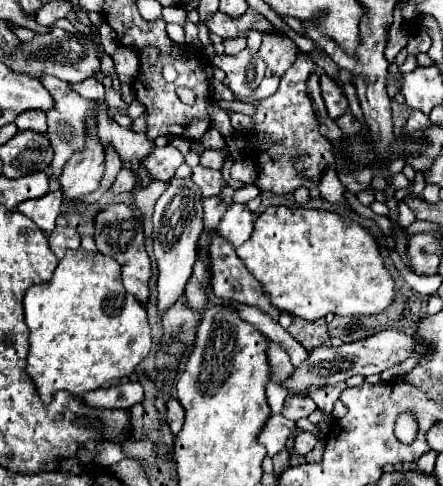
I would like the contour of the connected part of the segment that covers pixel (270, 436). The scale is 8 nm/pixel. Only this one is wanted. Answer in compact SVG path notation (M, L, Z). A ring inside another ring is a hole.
M271 414L265 422L265 428L261 428L259 436L257 436L257 442L263 444L267 448L267 454L269 456L275 456L277 452L285 450L285 442L287 442L287 436L297 430L295 428L295 422L283 418L281 414Z

